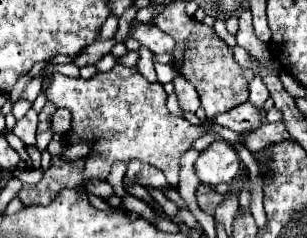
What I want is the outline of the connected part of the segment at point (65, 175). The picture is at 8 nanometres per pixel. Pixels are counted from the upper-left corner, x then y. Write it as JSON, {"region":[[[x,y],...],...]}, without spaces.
{"region":[[[117,64],[109,72],[99,72],[97,76],[83,80],[83,78],[69,78],[61,74],[53,74],[49,86],[45,88],[49,102],[57,108],[67,108],[71,112],[71,130],[63,136],[63,152],[53,156],[51,168],[43,174],[39,184],[25,184],[17,198],[25,206],[33,204],[49,204],[63,188],[81,188],[93,178],[107,180],[109,170],[115,162],[127,164],[129,160],[141,160],[153,164],[155,168],[163,170],[167,182],[177,188],[179,182],[179,158],[187,152],[199,136],[205,132],[221,134],[229,144],[243,142],[251,152],[263,150],[281,140],[291,140],[289,132],[283,122],[279,124],[263,124],[249,134],[235,134],[229,128],[213,126],[191,126],[185,118],[173,116],[167,110],[167,94],[159,82],[151,84],[145,76],[137,70],[137,66]]]}

